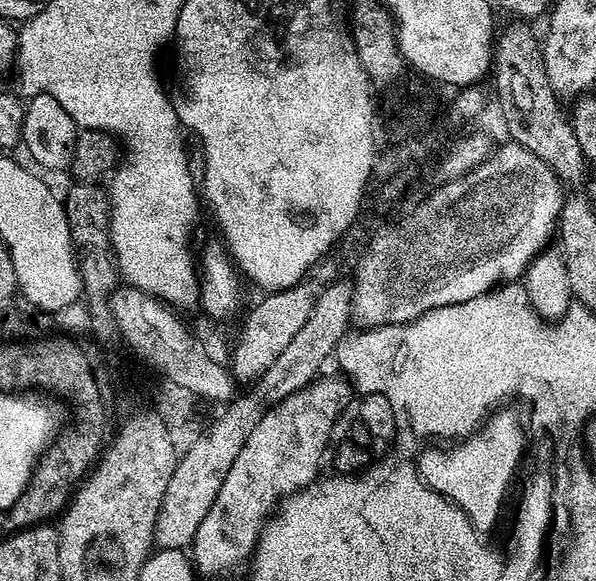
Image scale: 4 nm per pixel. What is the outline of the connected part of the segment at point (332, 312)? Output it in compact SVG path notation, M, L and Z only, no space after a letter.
M342 276L326 285L316 298L310 318L294 339L290 340L289 347L278 356L278 360L270 368L266 368L264 374L251 383L250 388L245 389L248 391L244 398L240 396L228 402L223 407L224 415L208 431L205 429L200 432L192 447L182 454L176 463L174 476L170 476L170 485L166 488L164 503L158 512L154 542L159 549L184 550L191 547L198 532L198 524L202 524L203 517L210 510L210 504L214 504L214 496L218 496L218 488L222 488L222 480L226 480L230 464L234 464L242 444L246 444L246 436L254 432L265 410L269 409L270 404L281 402L286 396L307 386L323 371L320 369L323 368L324 361L327 358L329 361L351 325L353 284L351 277Z

